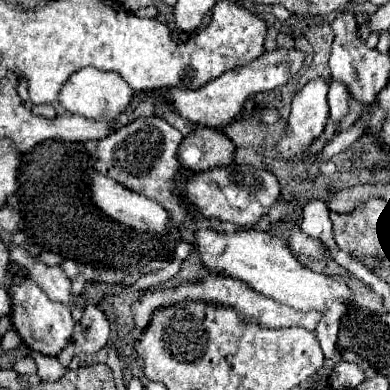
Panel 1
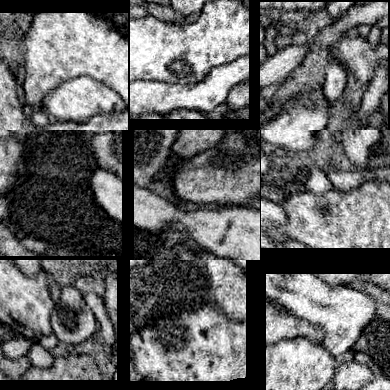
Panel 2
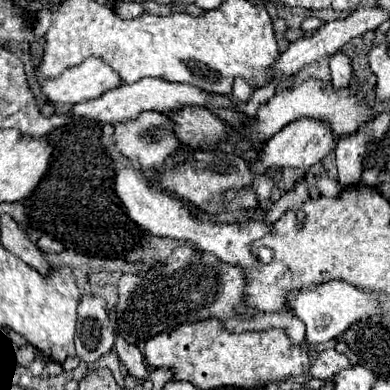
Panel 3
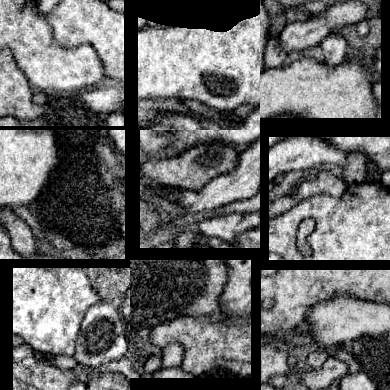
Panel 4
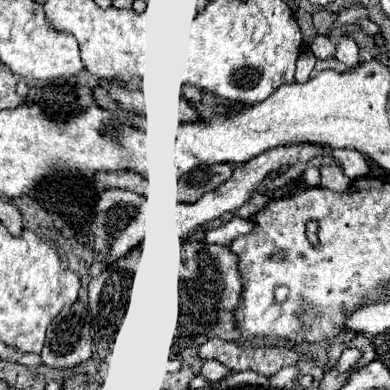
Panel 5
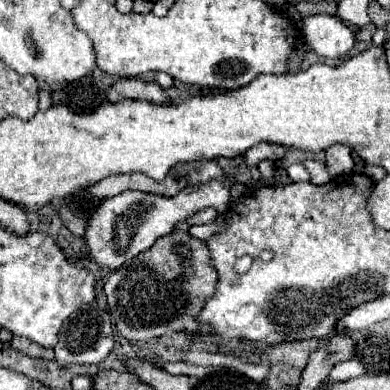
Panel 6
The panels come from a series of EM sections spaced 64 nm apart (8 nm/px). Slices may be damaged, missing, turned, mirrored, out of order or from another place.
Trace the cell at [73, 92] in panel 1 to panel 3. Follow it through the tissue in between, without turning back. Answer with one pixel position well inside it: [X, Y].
[85, 82]

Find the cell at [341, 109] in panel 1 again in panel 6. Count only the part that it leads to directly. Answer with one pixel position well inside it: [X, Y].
[333, 39]

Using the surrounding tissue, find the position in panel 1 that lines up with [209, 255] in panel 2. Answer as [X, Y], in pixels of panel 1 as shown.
[208, 267]

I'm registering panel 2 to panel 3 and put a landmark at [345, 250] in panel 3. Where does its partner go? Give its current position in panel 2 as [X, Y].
[361, 238]

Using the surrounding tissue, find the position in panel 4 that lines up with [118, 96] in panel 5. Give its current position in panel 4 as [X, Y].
[142, 110]

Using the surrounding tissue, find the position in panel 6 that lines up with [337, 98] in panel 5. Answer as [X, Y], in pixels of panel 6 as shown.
[328, 95]

